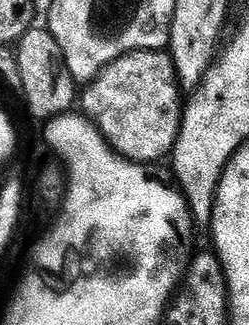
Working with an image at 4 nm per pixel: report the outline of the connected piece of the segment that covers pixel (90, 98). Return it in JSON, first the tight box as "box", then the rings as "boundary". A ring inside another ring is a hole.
{"box":[82,50,181,164],"boundary":[[[135,50],[131,54],[123,54],[116,62],[111,62],[103,67],[98,74],[90,79],[87,91],[82,91],[82,113],[90,121],[94,122],[108,146],[131,162],[148,164],[155,162],[172,153],[175,149],[175,141],[179,135],[179,123],[181,121],[181,102],[179,106],[179,94],[181,87],[179,79],[175,76],[175,61],[170,53],[162,50]]]}

